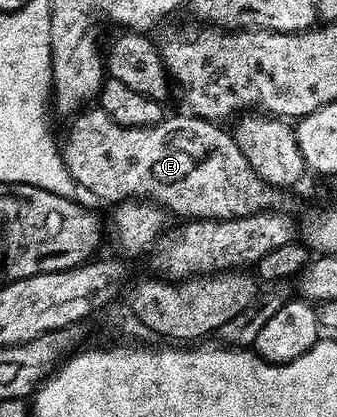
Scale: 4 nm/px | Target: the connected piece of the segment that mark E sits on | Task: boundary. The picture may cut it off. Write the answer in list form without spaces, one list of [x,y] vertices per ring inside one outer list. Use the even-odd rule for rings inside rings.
[[[83,109],[78,112],[79,116],[71,123],[71,128],[67,131],[67,140],[61,143],[61,152],[64,165],[68,172],[75,180],[80,188],[83,187],[91,195],[96,195],[99,199],[104,199],[110,205],[118,205],[125,199],[142,199],[150,201],[168,212],[171,211],[175,215],[183,215],[184,220],[188,219],[236,219],[237,217],[245,217],[252,215],[258,211],[268,210],[272,206],[271,203],[275,199],[276,192],[272,190],[269,184],[251,168],[245,154],[238,148],[236,136],[229,130],[222,131],[218,122],[209,119],[200,119],[190,113],[182,113],[183,115],[175,115],[164,118],[162,123],[153,125],[152,127],[122,127],[117,121],[113,121],[102,109],[94,109],[95,111],[87,111],[91,109]]]

